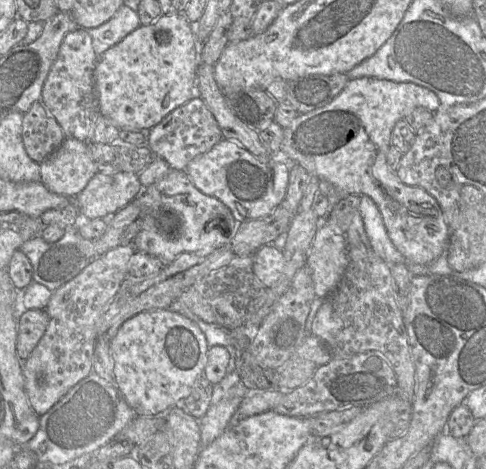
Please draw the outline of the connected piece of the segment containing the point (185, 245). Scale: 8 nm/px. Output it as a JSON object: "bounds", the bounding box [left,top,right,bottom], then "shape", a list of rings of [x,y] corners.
{"bounds":[133,169,239,265],"shape":[[[171,169],[161,180],[144,187],[137,197],[142,226],[133,244],[136,251],[156,257],[164,265],[184,252],[206,257],[229,243],[239,225],[230,209],[220,200],[199,191],[184,170]]]}

